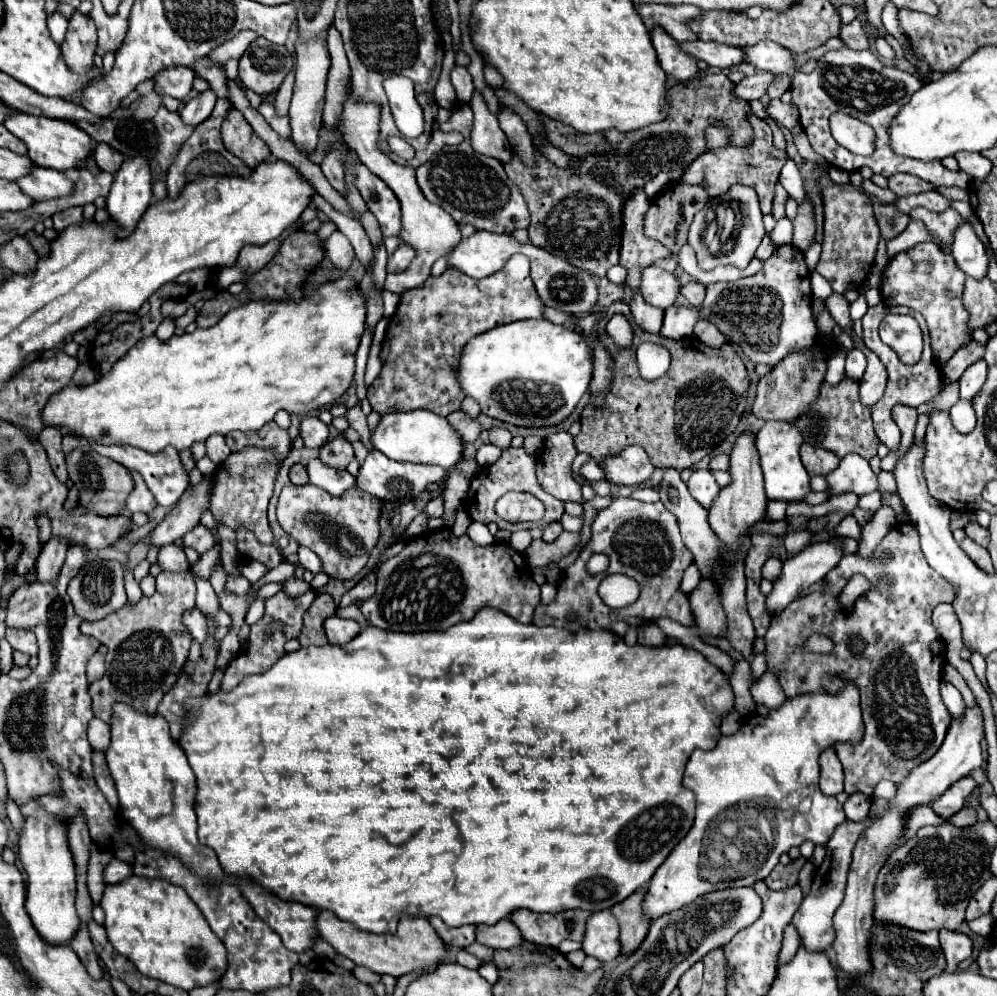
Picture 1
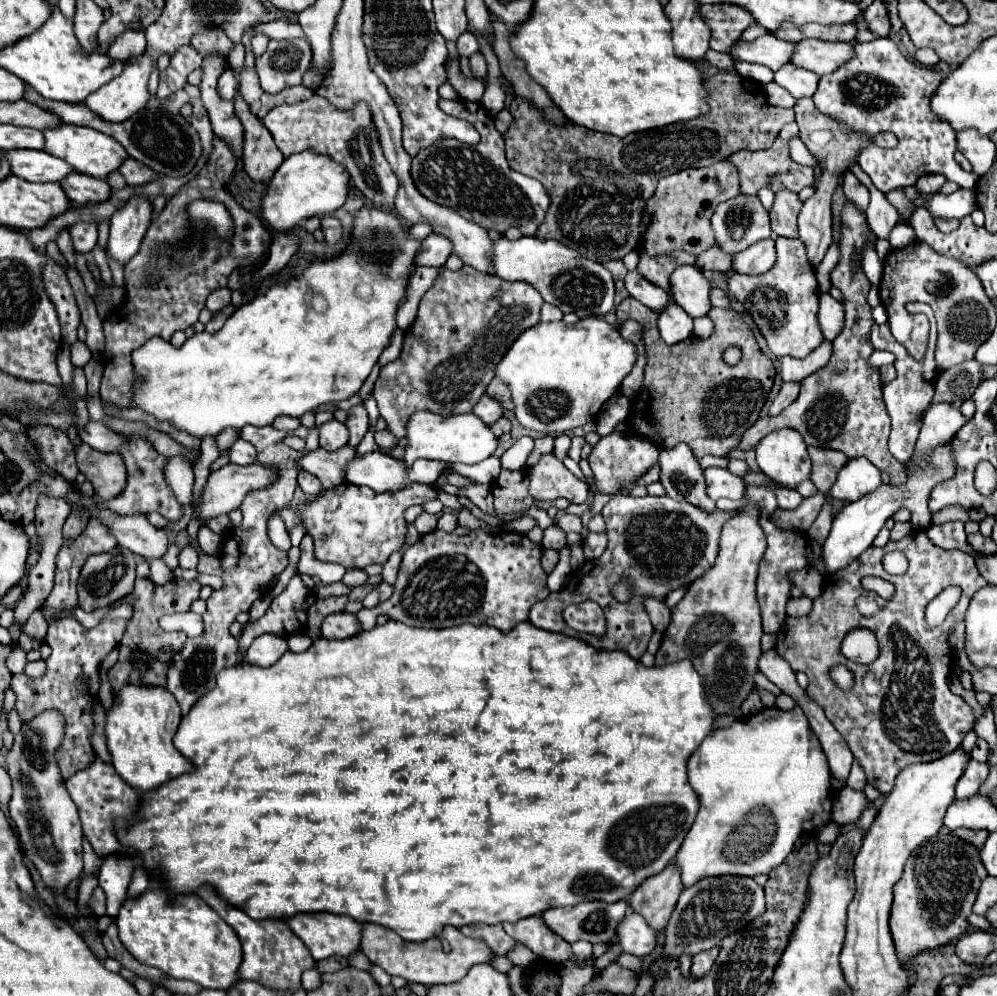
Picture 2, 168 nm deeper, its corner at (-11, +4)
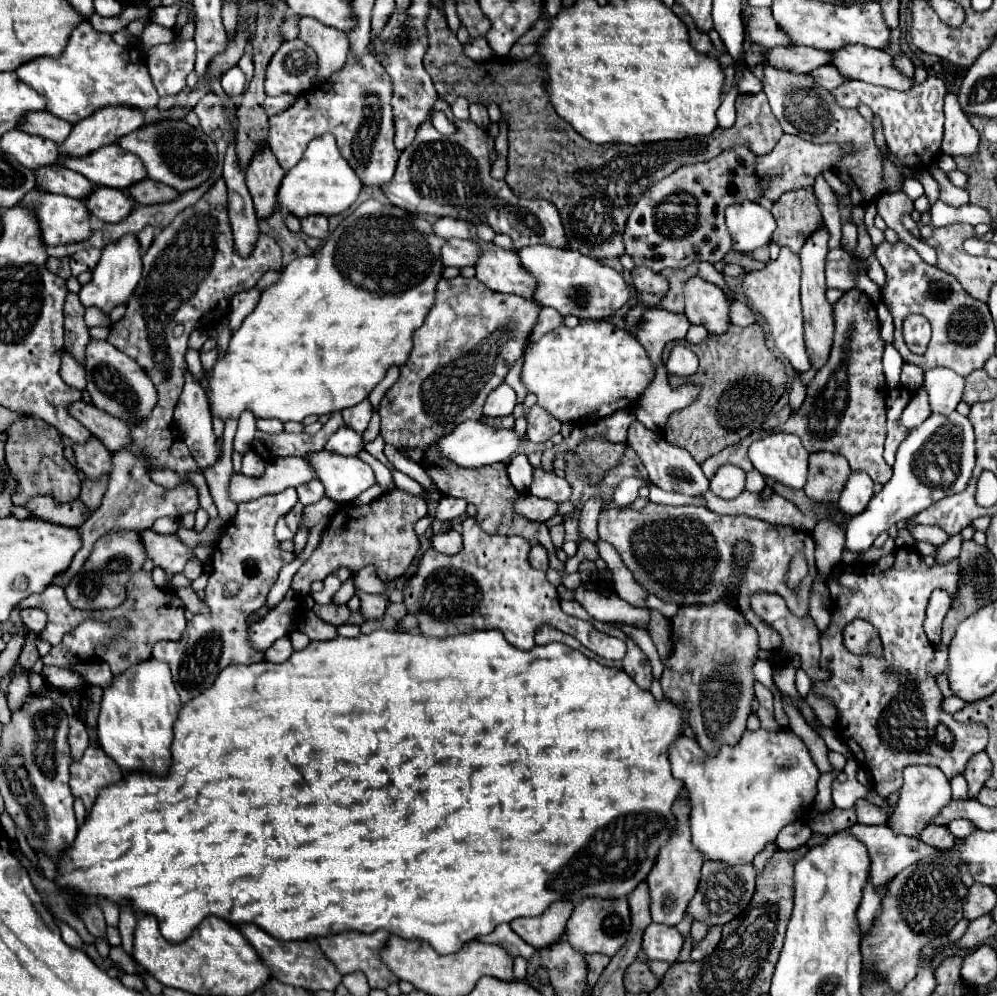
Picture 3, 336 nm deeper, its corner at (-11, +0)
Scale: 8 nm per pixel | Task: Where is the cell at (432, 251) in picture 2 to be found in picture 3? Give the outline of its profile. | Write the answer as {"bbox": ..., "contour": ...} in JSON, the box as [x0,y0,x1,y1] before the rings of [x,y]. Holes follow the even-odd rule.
{"bbox":[441,238,479,266],"contour":[[[449,238],[441,248],[441,262],[443,266],[473,266],[479,256],[479,248],[471,240]]]}

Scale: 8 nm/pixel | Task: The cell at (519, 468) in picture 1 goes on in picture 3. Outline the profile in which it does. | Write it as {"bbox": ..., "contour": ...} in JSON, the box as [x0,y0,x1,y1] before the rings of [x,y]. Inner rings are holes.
{"bbox":[513,492,557,522],"contour":[[[521,492],[515,500],[513,500],[513,510],[533,522],[545,522],[549,520],[551,516],[557,514],[557,504],[551,502],[551,500],[545,500],[545,498],[537,498],[537,496],[531,496],[529,492]]]}

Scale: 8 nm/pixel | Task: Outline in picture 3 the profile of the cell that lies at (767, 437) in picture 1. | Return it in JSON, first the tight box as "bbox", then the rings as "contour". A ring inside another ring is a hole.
{"bbox":[749,432,807,490],"contour":[[[785,432],[769,434],[749,446],[749,458],[763,476],[795,490],[807,482],[807,456],[799,436]]]}

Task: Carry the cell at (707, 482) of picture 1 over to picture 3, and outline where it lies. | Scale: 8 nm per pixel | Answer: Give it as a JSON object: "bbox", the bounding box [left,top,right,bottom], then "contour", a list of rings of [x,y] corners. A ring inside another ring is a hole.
{"bbox":[709,464,745,500],"contour":[[[733,464],[723,466],[711,478],[709,490],[719,498],[733,500],[745,490],[745,472],[741,468],[737,468],[737,466],[733,466]]]}

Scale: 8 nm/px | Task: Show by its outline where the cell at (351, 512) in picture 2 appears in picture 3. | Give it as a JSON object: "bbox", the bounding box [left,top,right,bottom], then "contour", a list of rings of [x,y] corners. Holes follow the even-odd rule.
{"bbox":[293,488,427,596],"contour":[[[399,488],[381,494],[369,504],[345,504],[345,512],[335,514],[329,524],[329,530],[333,534],[331,538],[345,536],[345,540],[321,540],[311,558],[295,574],[293,590],[305,596],[309,594],[309,586],[313,580],[325,580],[327,574],[341,566],[349,568],[351,572],[357,572],[365,566],[375,566],[377,576],[381,580],[395,580],[403,576],[419,550],[419,540],[413,530],[413,524],[425,514],[427,500],[423,496],[413,496]]]}

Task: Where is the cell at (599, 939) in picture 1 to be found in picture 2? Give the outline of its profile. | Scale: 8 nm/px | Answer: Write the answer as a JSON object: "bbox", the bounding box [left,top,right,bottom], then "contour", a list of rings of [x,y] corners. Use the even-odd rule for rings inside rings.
{"bbox":[617,912,657,956],"contour":[[[627,912],[627,916],[619,922],[617,928],[617,940],[623,952],[635,954],[635,956],[647,956],[657,946],[657,934],[653,928],[643,920],[643,916],[635,912]]]}

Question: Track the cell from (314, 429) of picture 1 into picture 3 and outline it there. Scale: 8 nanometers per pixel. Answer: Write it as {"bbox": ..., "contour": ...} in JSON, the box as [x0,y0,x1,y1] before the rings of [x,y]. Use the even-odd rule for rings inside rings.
{"bbox":[325,426,363,456],"contour":[[[347,426],[333,432],[331,438],[325,444],[327,452],[343,454],[343,456],[355,456],[359,452],[359,448],[363,448],[363,438],[355,430],[351,430]]]}

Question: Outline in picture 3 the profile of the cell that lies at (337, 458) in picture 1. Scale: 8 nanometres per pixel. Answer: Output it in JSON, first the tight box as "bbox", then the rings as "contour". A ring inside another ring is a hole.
{"bbox":[341,400,371,434],"contour":[[[363,400],[361,404],[357,406],[351,406],[351,408],[345,408],[341,412],[343,416],[343,422],[353,428],[357,434],[363,434],[367,430],[367,424],[369,424],[369,418],[371,418],[371,404],[367,400]]]}

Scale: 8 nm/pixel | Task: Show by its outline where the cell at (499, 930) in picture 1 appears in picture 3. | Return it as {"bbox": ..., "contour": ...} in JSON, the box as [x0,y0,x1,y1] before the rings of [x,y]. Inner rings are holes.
{"bbox":[511,902,573,950],"contour":[[[571,902],[551,904],[551,908],[543,916],[513,920],[511,930],[537,950],[549,948],[561,940],[571,908],[573,908]]]}

